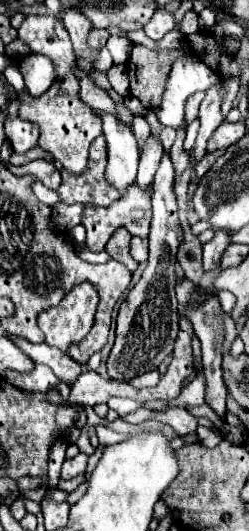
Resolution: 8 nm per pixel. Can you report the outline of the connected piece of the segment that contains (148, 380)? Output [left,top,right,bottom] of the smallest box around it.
[131,369,159,389]

